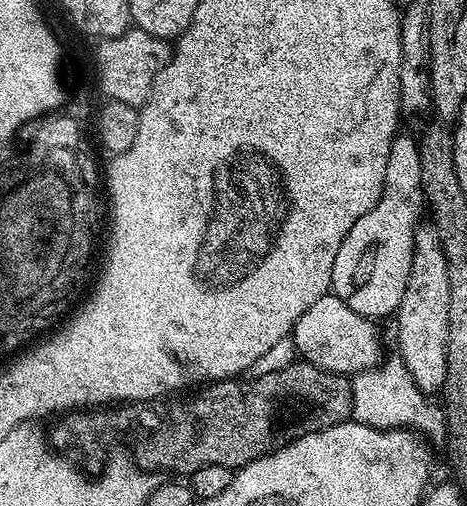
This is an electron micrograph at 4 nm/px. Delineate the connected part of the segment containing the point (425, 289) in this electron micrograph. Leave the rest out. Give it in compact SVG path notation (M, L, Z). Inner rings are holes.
M421 222L414 233L410 281L406 281L406 293L402 293L402 301L394 316L394 322L397 327L396 337L400 341L398 357L406 365L414 385L425 397L431 397L435 391L436 394L443 392L448 364L450 277L440 238L431 222Z

